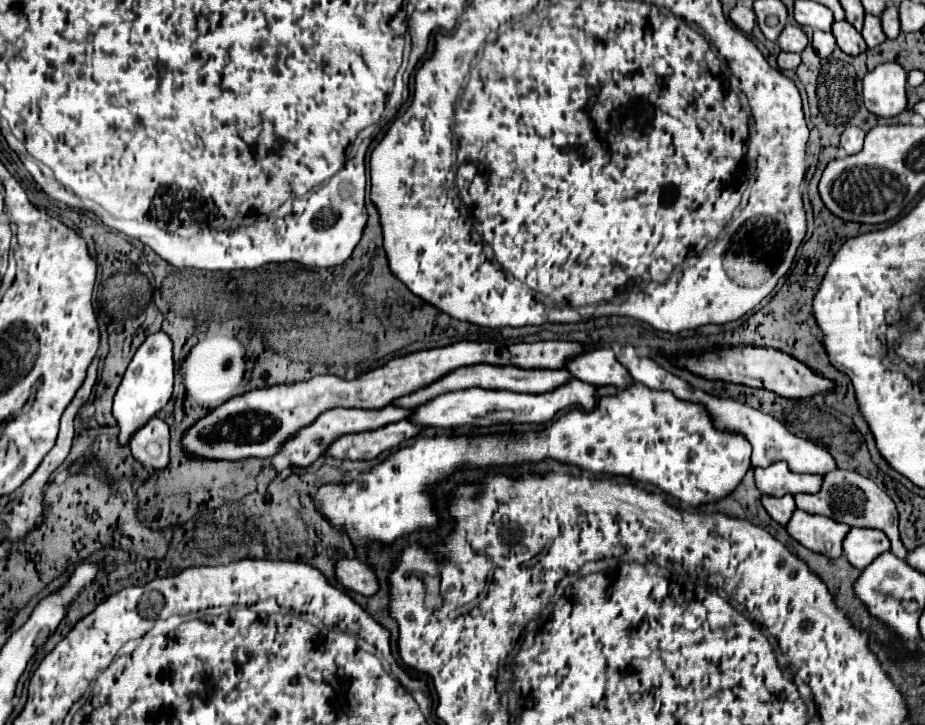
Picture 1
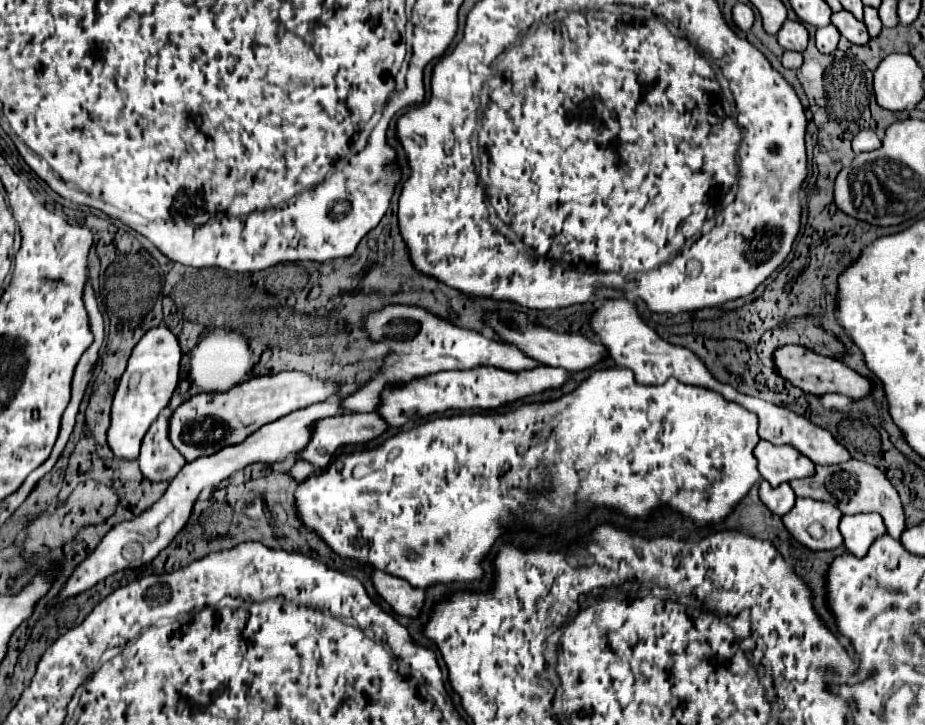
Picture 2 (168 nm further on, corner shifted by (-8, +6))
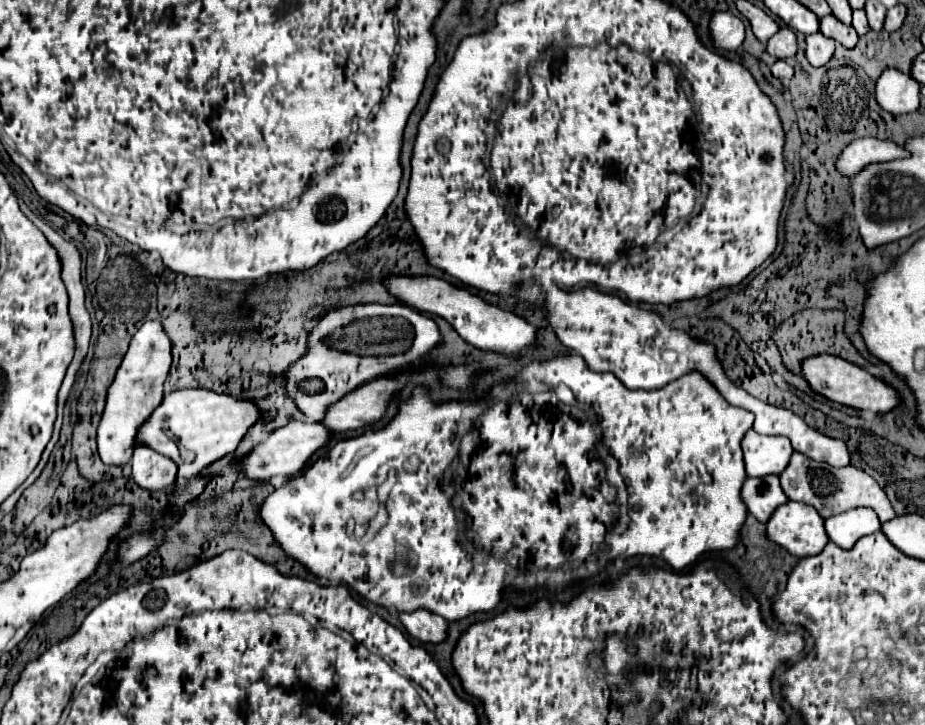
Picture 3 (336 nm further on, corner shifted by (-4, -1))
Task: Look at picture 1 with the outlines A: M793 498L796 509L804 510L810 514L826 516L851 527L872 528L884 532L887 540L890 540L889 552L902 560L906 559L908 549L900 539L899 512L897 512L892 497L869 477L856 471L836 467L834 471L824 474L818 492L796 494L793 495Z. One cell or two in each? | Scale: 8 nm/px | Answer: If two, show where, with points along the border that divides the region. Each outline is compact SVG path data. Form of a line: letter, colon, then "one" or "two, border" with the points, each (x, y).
A: one

